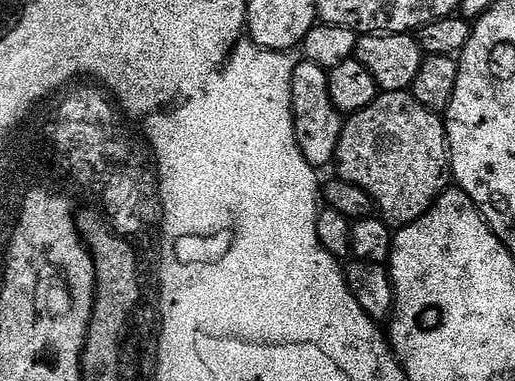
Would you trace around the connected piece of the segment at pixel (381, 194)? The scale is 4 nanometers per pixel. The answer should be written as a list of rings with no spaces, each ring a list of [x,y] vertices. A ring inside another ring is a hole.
[[[380,92],[372,105],[346,118],[343,135],[335,152],[334,164],[339,165],[338,176],[342,180],[368,193],[374,202],[374,208],[388,225],[402,227],[413,223],[433,208],[435,200],[447,192],[452,180],[451,150],[447,147],[447,127],[444,118],[421,107],[414,92]]]

